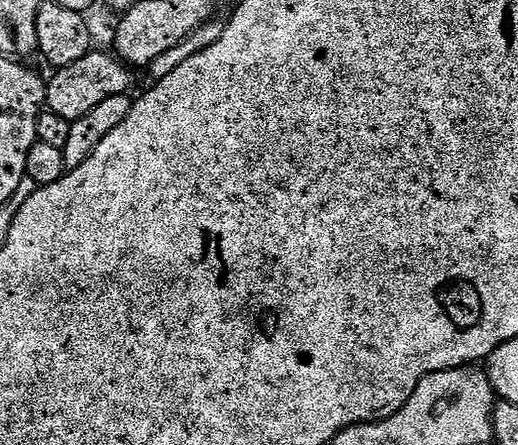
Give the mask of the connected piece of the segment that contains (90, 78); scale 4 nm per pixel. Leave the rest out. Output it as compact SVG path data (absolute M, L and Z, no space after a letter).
M90 51L86 58L74 62L74 66L59 69L55 73L56 77L49 79L46 84L47 111L61 116L64 122L71 122L90 114L90 110L106 102L106 98L131 93L133 69L111 51L108 52Z

